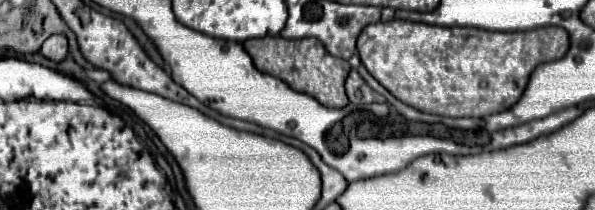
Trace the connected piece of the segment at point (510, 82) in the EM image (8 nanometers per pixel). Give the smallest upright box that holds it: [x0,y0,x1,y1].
[358,21,570,117]

